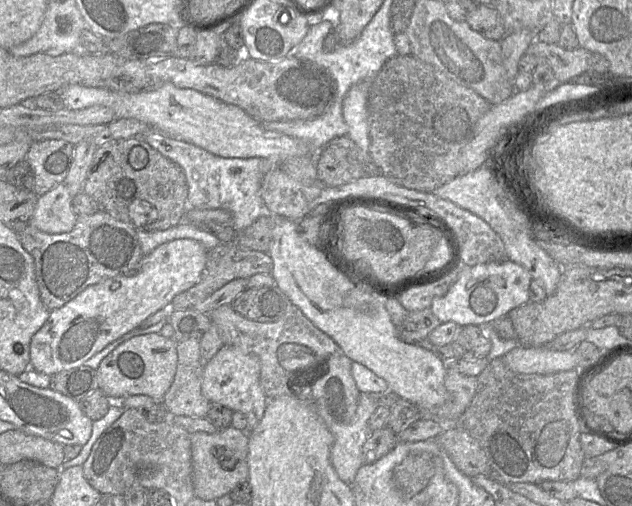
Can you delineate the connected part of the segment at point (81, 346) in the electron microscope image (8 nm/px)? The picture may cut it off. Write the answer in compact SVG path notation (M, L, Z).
M175 239L159 245L144 256L136 272L118 275L88 286L64 306L51 311L48 320L33 335L30 343L31 368L52 376L83 365L107 345L138 328L148 317L171 303L176 295L197 284L205 268L207 251L200 242L193 239Z

